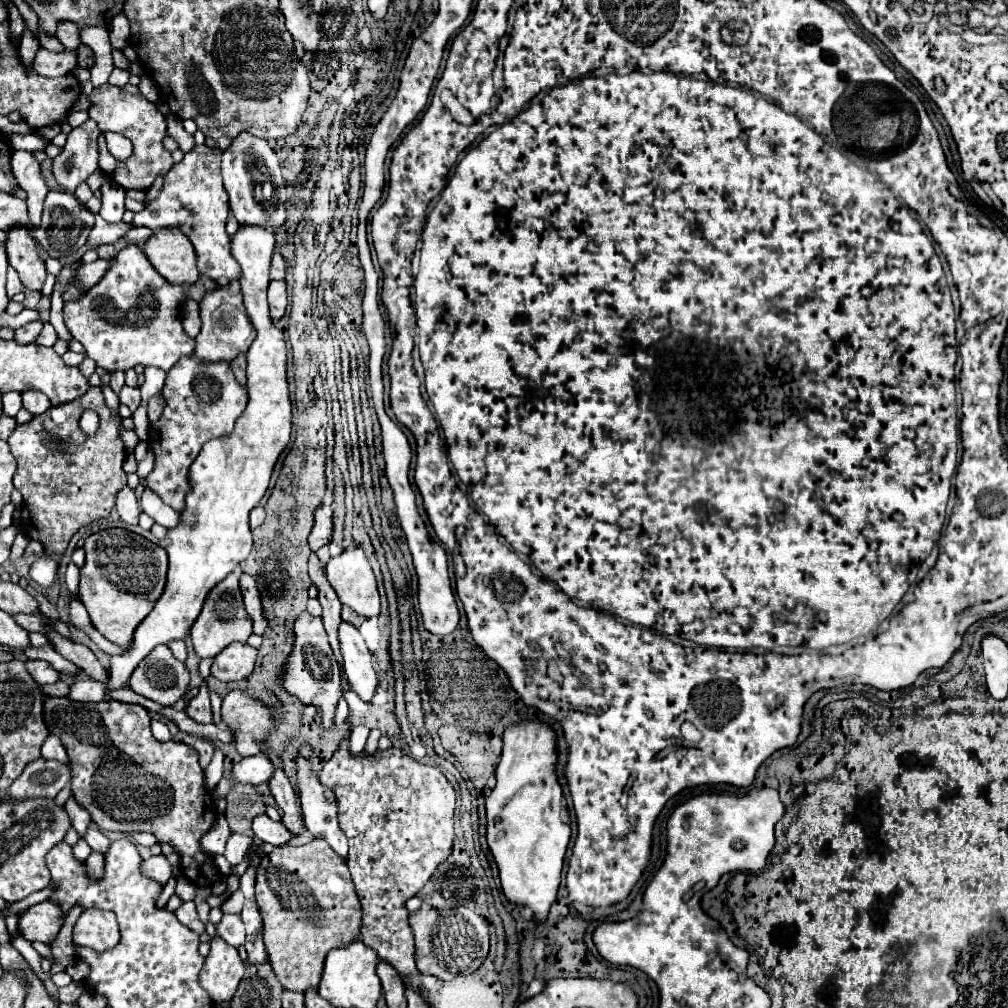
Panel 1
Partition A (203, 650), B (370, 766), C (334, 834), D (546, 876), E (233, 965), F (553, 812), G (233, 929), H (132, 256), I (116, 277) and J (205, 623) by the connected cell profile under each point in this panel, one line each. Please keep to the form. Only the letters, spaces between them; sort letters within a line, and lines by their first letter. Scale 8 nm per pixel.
A J
B
C
D F
E
G
H I

